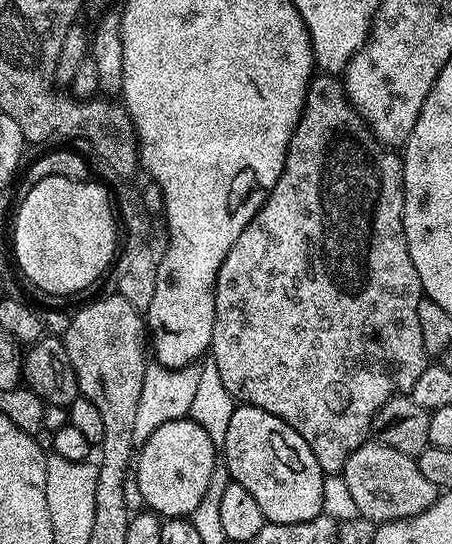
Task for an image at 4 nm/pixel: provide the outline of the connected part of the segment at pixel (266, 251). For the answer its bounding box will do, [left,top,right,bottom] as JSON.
[211,76,427,475]

